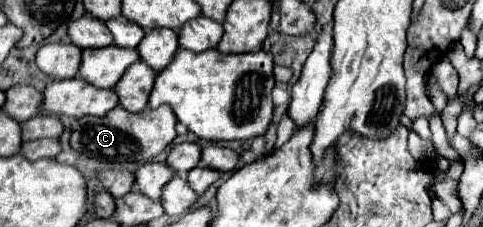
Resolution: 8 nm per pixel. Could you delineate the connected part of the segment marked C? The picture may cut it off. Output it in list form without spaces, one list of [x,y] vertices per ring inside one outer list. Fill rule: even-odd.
[[[117,105],[111,113],[103,117],[81,117],[73,123],[71,147],[89,159],[109,161],[109,163],[147,163],[157,157],[175,137],[177,117],[169,105],[157,109],[145,109],[139,113],[129,113]]]

